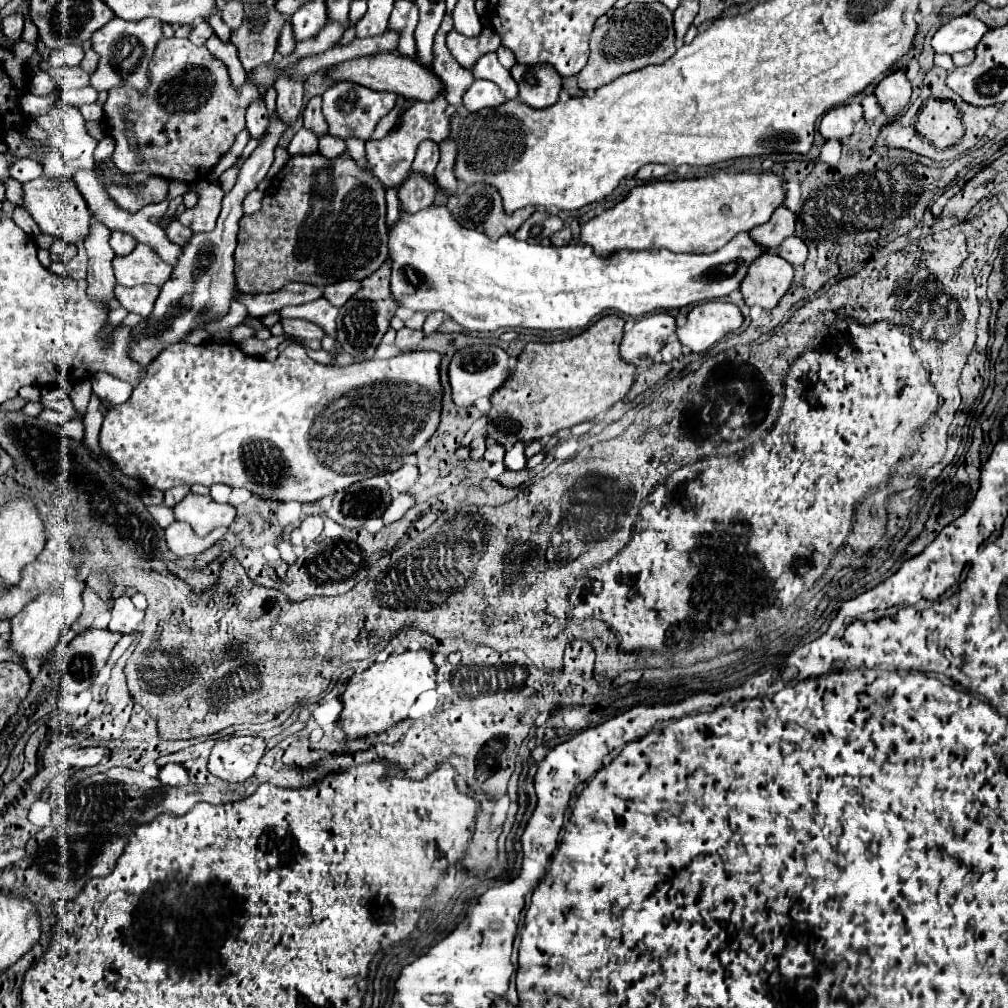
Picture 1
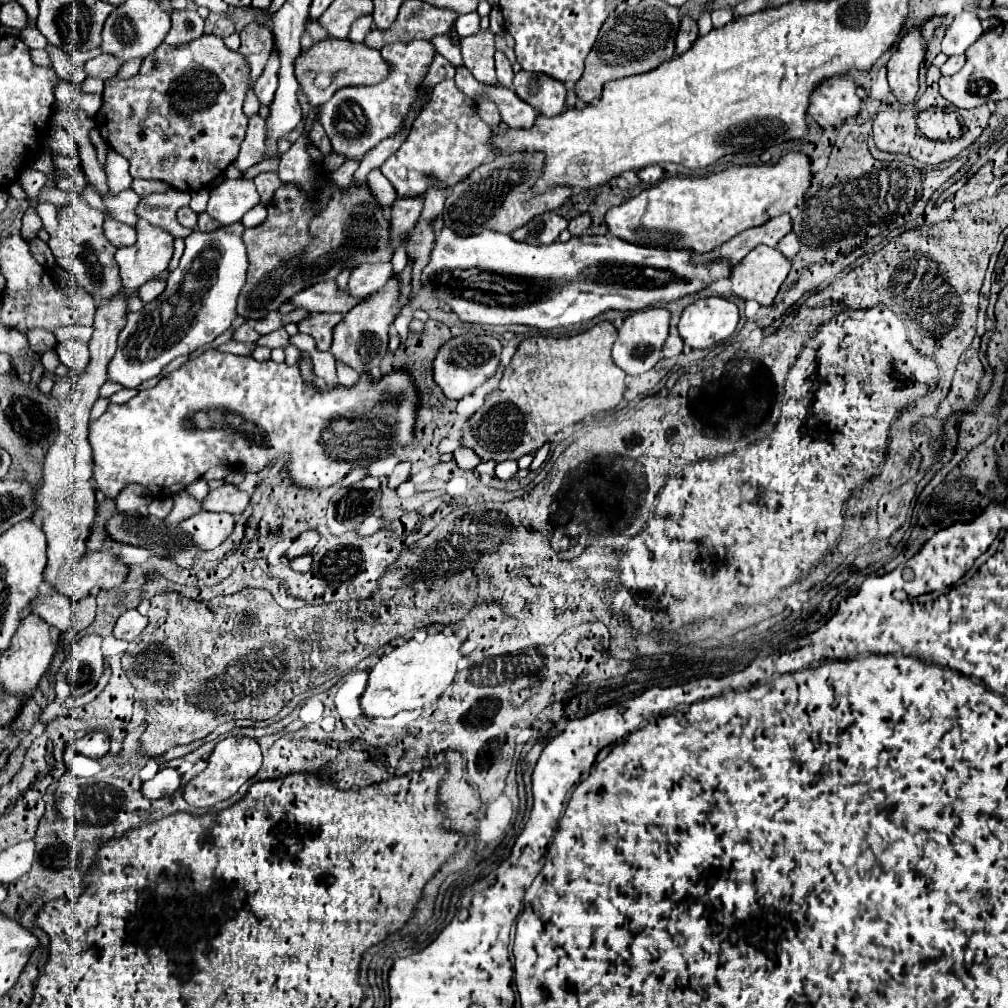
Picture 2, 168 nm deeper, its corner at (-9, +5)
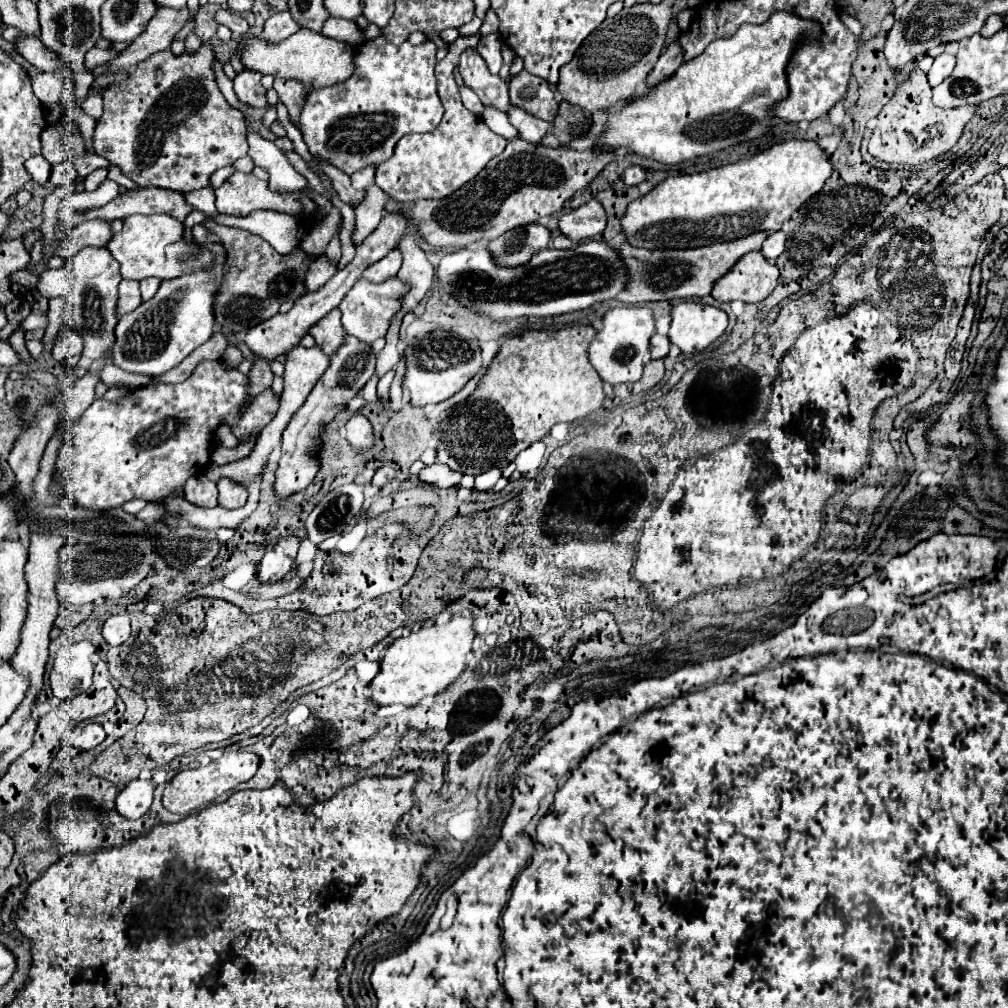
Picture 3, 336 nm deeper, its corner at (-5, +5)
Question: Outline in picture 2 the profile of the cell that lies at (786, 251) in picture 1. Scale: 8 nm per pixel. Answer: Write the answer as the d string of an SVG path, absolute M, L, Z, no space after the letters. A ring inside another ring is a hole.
M790 232L790 234L786 234L782 240L780 240L780 244L776 246L788 260L792 258L792 256L796 256L798 252L800 252L800 242L798 242L798 238L796 238L796 234L794 232Z

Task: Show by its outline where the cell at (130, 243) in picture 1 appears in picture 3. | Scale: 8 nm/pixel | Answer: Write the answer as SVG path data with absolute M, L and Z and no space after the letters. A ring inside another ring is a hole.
M88 220L76 228L70 230L70 238L62 244L62 248L58 250L58 256L62 256L64 260L72 260L72 256L80 250L80 246L84 244L92 244L92 246L104 246L112 240L114 232L112 232L112 224L106 220Z

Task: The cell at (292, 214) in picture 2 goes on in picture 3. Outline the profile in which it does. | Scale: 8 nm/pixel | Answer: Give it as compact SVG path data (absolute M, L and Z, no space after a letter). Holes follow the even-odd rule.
M202 222L204 228L220 236L224 248L228 248L228 264L220 296L216 296L216 320L228 332L246 332L250 326L256 326L272 318L280 304L296 300L306 294L304 276L318 256L306 254L302 246L296 246L290 254L278 254L264 238L254 236L246 230L236 230L220 226L214 222Z

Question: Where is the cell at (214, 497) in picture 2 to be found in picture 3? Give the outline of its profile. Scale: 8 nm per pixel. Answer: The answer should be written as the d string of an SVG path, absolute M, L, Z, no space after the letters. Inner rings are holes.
M220 480L218 482L218 504L222 508L234 510L234 508L242 508L248 500L248 492L244 486L232 482L232 480Z

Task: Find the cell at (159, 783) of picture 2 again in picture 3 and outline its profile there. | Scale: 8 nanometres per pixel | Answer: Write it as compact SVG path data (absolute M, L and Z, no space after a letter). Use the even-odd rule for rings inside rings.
M132 780L116 798L116 810L128 820L136 820L144 816L154 800L156 786L150 780Z

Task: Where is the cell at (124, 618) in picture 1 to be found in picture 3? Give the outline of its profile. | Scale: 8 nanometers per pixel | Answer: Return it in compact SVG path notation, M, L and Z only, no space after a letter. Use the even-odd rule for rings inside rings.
M110 616L104 622L102 634L110 646L118 646L130 638L130 618L128 616Z

